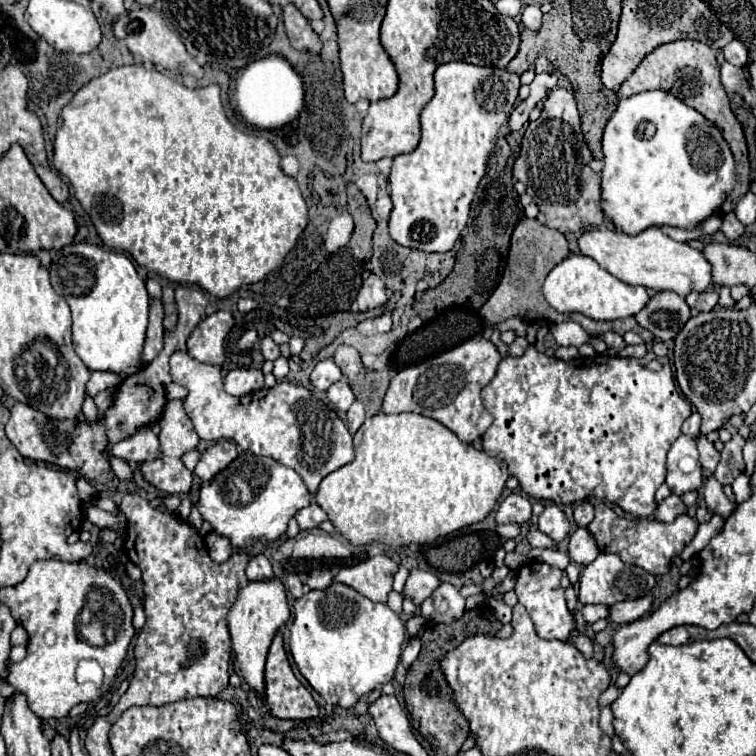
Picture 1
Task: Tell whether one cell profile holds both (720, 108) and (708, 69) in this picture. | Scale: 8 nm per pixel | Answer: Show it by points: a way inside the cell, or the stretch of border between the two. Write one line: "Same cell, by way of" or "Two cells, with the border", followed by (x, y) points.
Same cell, by way of (714, 89)

